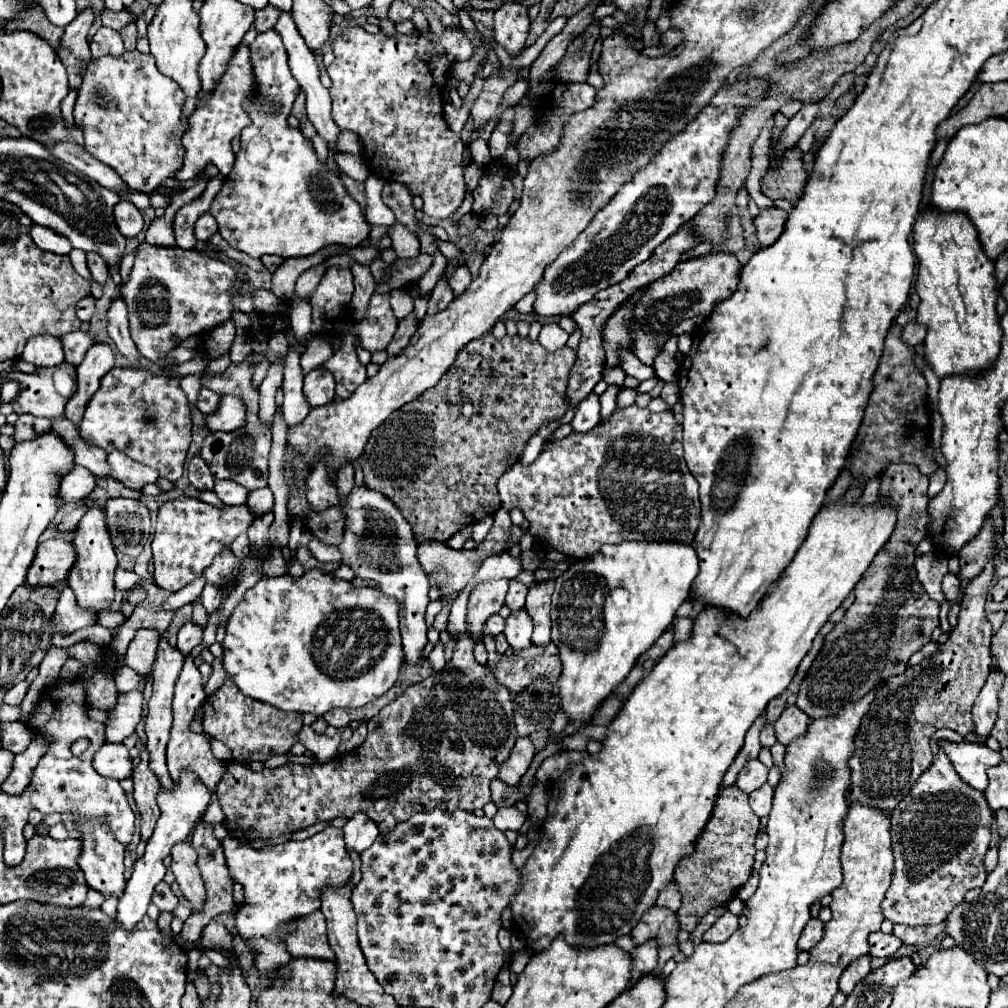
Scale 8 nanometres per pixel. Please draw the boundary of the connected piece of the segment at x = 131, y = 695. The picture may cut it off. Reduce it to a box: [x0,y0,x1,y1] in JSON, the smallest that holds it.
[105,691,143,743]

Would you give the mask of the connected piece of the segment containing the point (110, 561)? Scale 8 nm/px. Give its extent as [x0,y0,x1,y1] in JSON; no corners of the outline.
[67,501,117,613]

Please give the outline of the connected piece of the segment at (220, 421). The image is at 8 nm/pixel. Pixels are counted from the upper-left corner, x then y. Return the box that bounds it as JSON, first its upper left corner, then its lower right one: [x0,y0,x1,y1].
[205,395,245,431]

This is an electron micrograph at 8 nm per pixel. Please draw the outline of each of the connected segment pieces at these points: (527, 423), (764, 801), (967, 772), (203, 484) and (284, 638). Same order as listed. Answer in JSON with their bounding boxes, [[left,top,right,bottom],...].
[[361,333,575,541],[749,783,773,817],[941,741,1003,791],[189,453,213,491],[223,569,401,717]]

